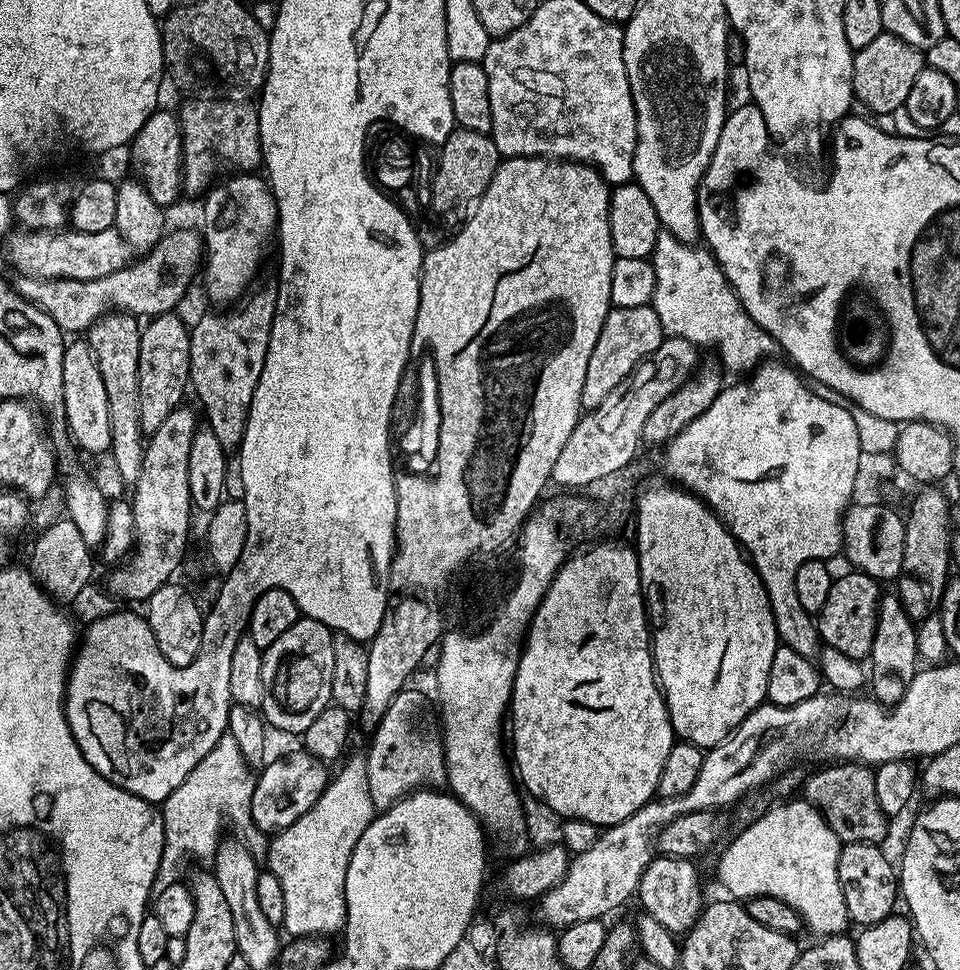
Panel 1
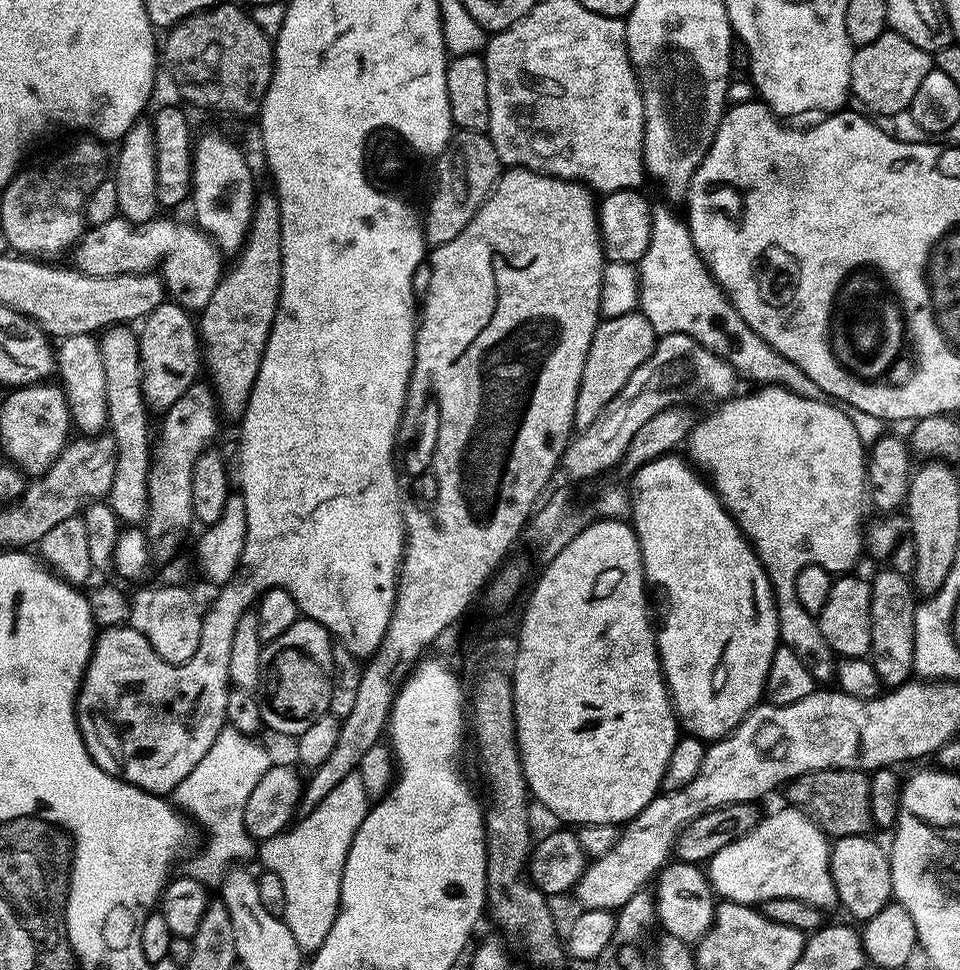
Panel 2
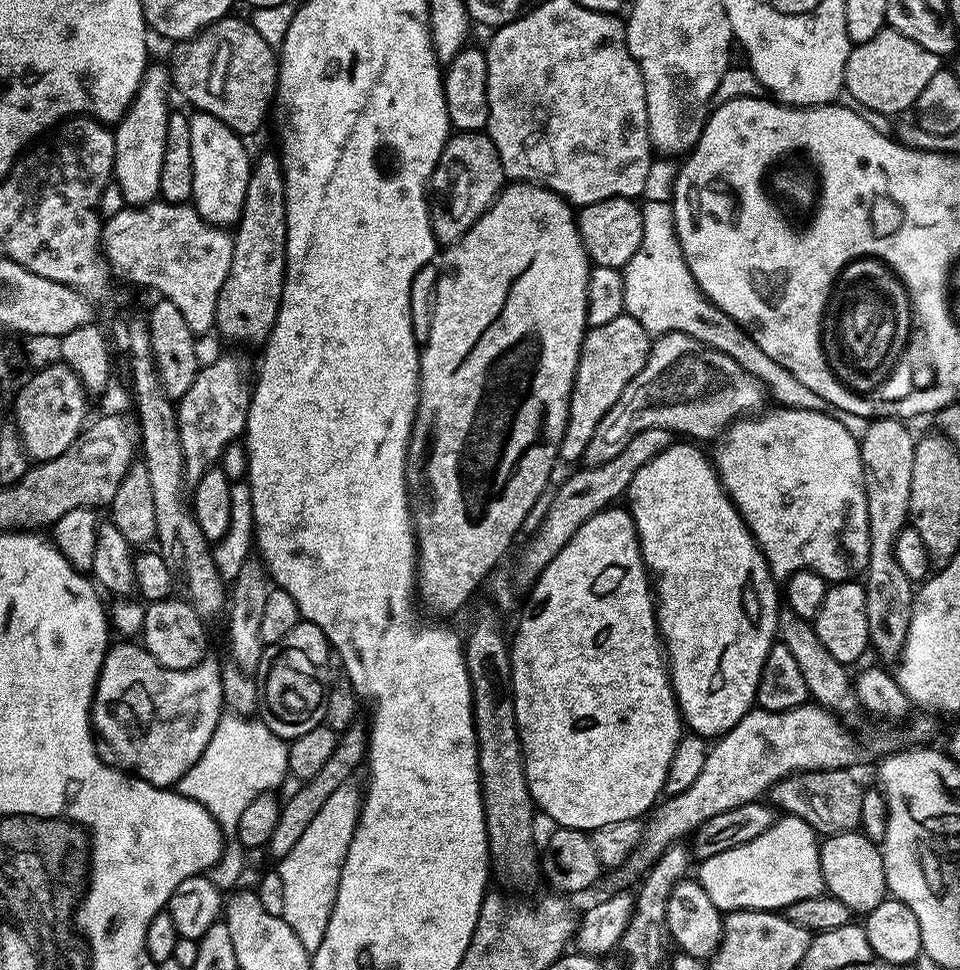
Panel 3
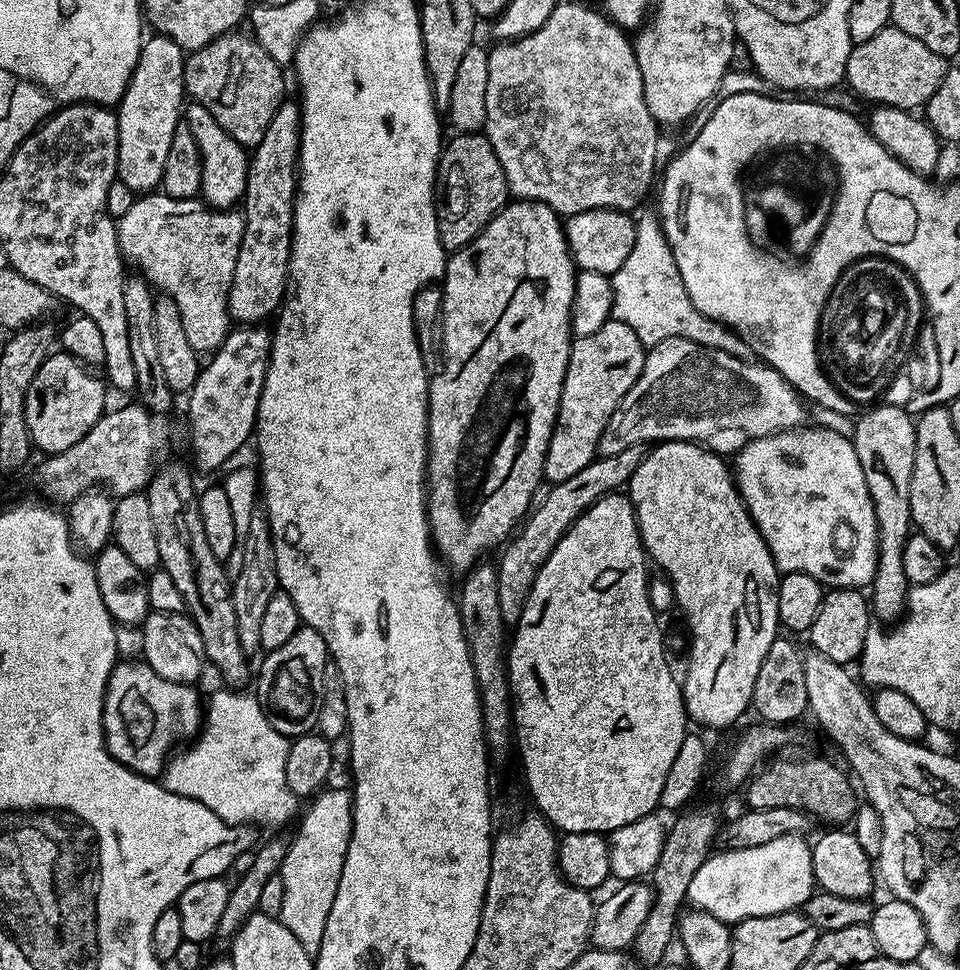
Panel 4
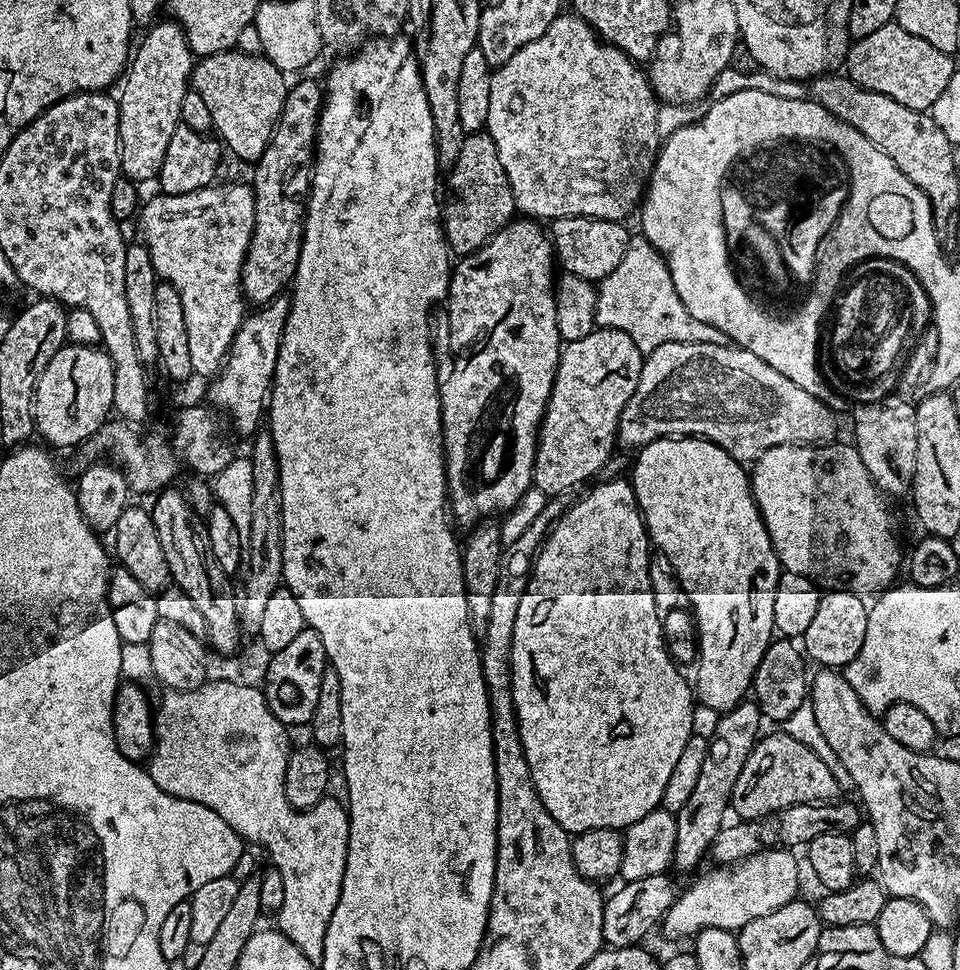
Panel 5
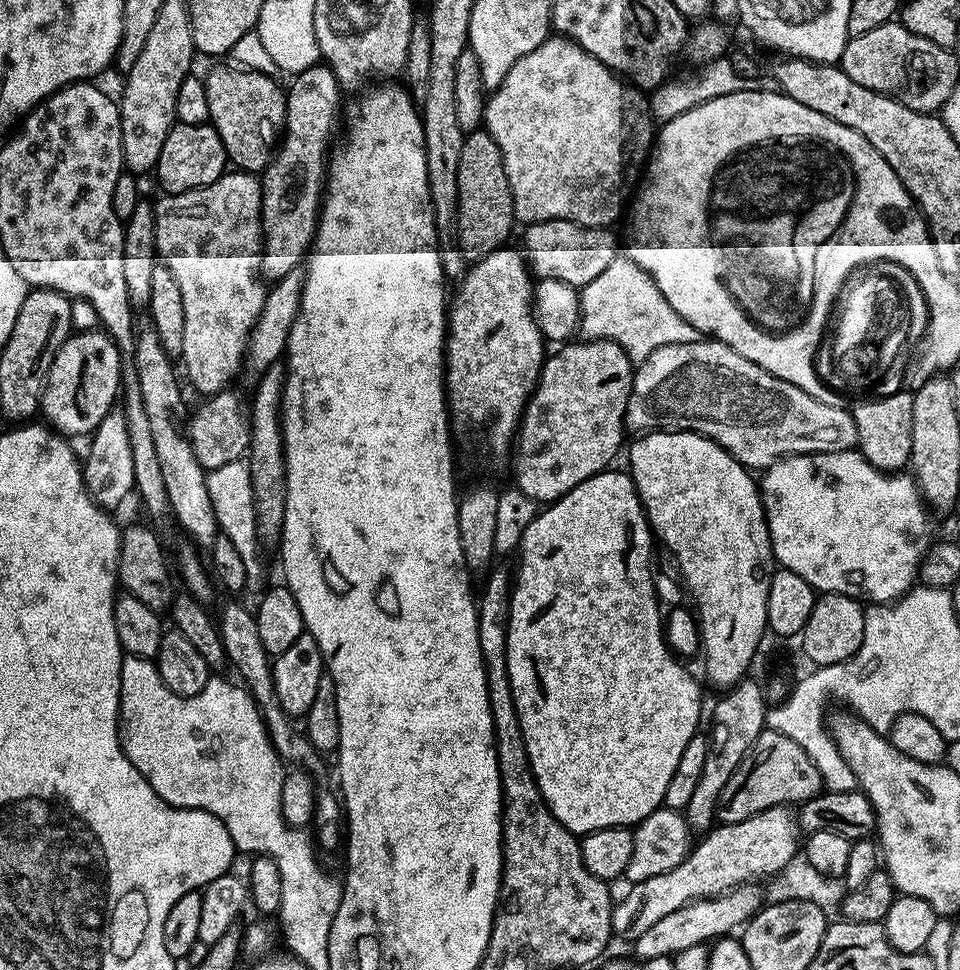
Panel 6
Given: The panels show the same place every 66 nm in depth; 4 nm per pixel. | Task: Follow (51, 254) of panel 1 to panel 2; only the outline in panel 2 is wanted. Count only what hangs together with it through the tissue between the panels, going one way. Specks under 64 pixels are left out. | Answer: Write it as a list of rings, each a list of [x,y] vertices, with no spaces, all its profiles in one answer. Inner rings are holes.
[[[117,218],[89,227],[84,236],[74,249],[75,267],[84,272],[87,276],[121,276],[122,274],[142,274],[143,272],[155,273],[156,267],[162,277],[167,295],[189,312],[196,314],[210,302],[210,297],[214,295],[214,290],[220,284],[222,273],[225,271],[222,253],[216,247],[216,243],[205,236],[195,223],[183,224],[180,220],[163,220],[157,218],[145,224],[131,224],[123,218]]]

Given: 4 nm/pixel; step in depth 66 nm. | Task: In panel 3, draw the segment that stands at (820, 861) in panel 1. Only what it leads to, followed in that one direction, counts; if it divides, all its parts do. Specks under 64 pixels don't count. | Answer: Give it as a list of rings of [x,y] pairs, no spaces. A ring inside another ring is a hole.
[[[781,815],[766,834],[754,842],[722,850],[714,858],[699,861],[698,883],[721,913],[741,912],[743,908],[784,910],[802,898],[814,898],[825,891],[820,865],[818,833],[802,818]]]

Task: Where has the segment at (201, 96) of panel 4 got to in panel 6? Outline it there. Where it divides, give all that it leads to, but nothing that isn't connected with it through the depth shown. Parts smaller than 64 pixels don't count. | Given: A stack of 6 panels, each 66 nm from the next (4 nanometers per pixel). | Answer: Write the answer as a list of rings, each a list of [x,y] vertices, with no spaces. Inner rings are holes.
[[[231,67],[216,68],[203,77],[208,120],[218,130],[218,138],[222,138],[229,161],[241,172],[260,174],[268,167],[274,155],[274,145],[284,131],[286,92],[276,85],[275,75]]]

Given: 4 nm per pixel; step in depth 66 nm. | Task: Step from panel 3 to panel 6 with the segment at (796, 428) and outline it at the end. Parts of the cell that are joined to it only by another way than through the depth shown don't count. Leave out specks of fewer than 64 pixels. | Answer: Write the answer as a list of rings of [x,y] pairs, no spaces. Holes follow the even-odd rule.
[[[845,450],[842,452],[813,452],[807,456],[785,456],[783,460],[775,460],[772,465],[768,468],[763,469],[762,475],[764,477],[759,477],[758,487],[760,490],[760,501],[764,504],[764,516],[768,520],[768,533],[770,534],[770,542],[772,543],[772,554],[775,563],[779,567],[790,570],[794,574],[798,574],[798,578],[806,578],[806,582],[810,582],[810,586],[815,588],[817,593],[823,594],[826,592],[837,592],[843,596],[853,596],[855,600],[861,602],[871,602],[872,604],[891,604],[893,600],[898,600],[900,597],[905,596],[910,589],[917,583],[918,580],[918,569],[924,562],[924,554],[928,551],[930,547],[930,539],[928,540],[928,535],[931,534],[932,528],[928,525],[928,515],[930,515],[929,509],[926,507],[921,495],[920,489],[917,488],[915,479],[911,475],[904,476],[908,474],[889,474],[886,472],[879,472],[872,463],[869,462],[865,456],[860,455],[859,451],[856,450]]]

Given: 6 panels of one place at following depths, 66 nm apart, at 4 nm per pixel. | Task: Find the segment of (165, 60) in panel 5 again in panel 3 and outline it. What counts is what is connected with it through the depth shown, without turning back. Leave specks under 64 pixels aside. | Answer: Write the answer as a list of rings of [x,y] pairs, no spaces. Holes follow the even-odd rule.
[[[156,62],[144,69],[144,77],[136,91],[136,97],[127,114],[115,125],[114,182],[122,190],[125,205],[142,208],[159,197],[162,182],[162,158],[166,158],[166,138],[168,137],[168,88],[170,92],[170,72]]]

